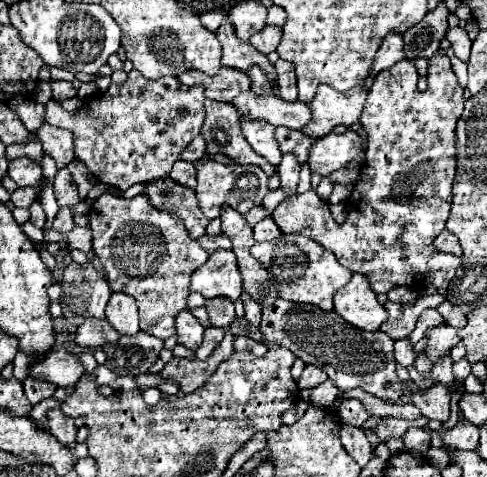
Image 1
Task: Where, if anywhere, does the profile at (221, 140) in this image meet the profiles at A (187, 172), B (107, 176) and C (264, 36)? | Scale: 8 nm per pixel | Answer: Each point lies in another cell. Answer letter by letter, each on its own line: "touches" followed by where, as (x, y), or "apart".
A: apart
B: touches (204, 116)
C: apart

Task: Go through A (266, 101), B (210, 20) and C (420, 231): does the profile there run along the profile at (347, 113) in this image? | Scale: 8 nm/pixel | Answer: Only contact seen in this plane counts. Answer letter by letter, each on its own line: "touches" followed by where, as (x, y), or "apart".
A: touches (311, 116)
B: apart
C: touches (363, 105)

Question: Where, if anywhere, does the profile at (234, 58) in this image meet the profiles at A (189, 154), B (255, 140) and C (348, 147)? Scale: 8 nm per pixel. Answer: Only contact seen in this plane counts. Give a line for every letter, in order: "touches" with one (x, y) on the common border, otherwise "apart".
A: apart
B: apart
C: apart

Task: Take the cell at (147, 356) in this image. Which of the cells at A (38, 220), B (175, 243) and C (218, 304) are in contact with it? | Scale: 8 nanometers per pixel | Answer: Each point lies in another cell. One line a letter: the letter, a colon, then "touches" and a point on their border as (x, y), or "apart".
A: apart
B: touches (150, 334)
C: apart

